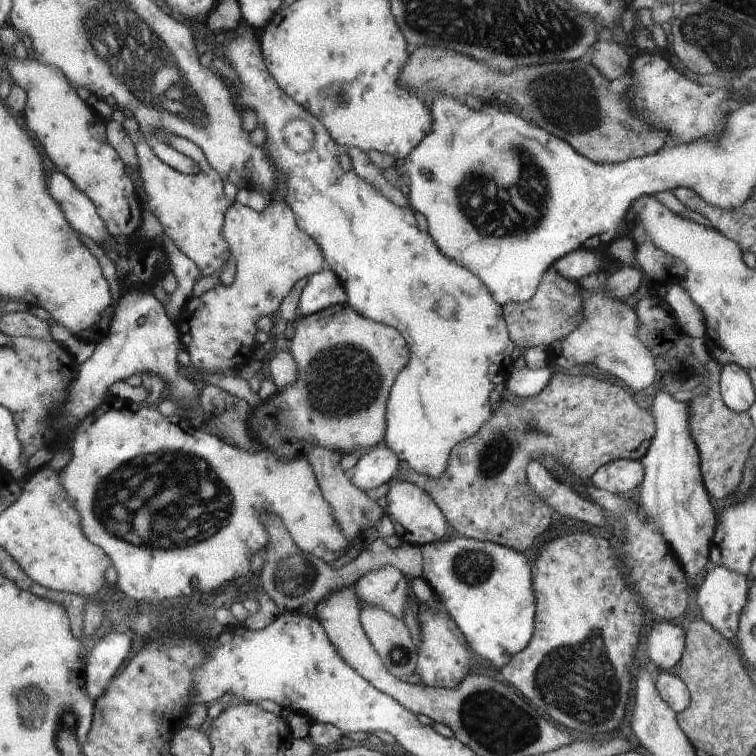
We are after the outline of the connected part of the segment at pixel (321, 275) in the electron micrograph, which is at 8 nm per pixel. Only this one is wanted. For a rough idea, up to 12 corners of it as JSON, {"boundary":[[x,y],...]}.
{"boundary":[[329,268],[311,275],[299,299],[300,315],[347,303]]}

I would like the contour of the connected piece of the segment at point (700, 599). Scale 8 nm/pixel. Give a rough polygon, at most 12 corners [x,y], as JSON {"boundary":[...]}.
{"boundary":[[718,566],[696,602],[703,620],[727,640],[738,634],[747,578]]}

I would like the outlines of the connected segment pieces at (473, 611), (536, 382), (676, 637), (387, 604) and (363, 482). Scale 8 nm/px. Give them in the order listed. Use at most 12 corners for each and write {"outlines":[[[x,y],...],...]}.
{"outlines":[[[420,547],[422,578],[498,670],[534,634],[523,550]],[[511,368],[506,386],[518,398],[542,392],[552,375],[538,370]],[[670,622],[654,625],[647,642],[652,664],[673,671],[686,632]],[[396,568],[360,576],[354,592],[370,607],[402,622],[413,598],[410,579]],[[378,444],[348,474],[360,491],[396,478],[403,463]]]}

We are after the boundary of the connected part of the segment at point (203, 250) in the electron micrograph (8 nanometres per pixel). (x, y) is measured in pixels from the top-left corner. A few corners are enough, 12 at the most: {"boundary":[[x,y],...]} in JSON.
{"boundary":[[134,118],[147,210],[201,277],[232,256],[222,228],[235,201],[196,144],[164,135],[199,167],[177,172]]}

